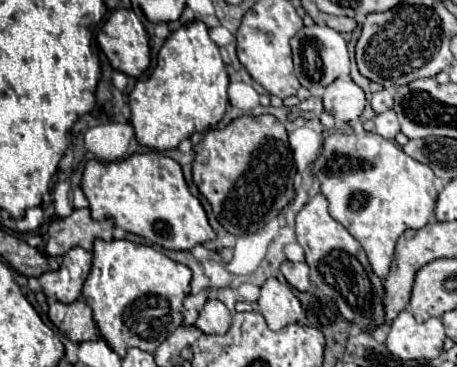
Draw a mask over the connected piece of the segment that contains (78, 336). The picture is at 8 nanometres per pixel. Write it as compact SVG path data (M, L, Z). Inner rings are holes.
M83 298L71 304L53 302L49 304L47 316L71 342L79 344L85 340L99 340L99 330L93 322L93 312Z

